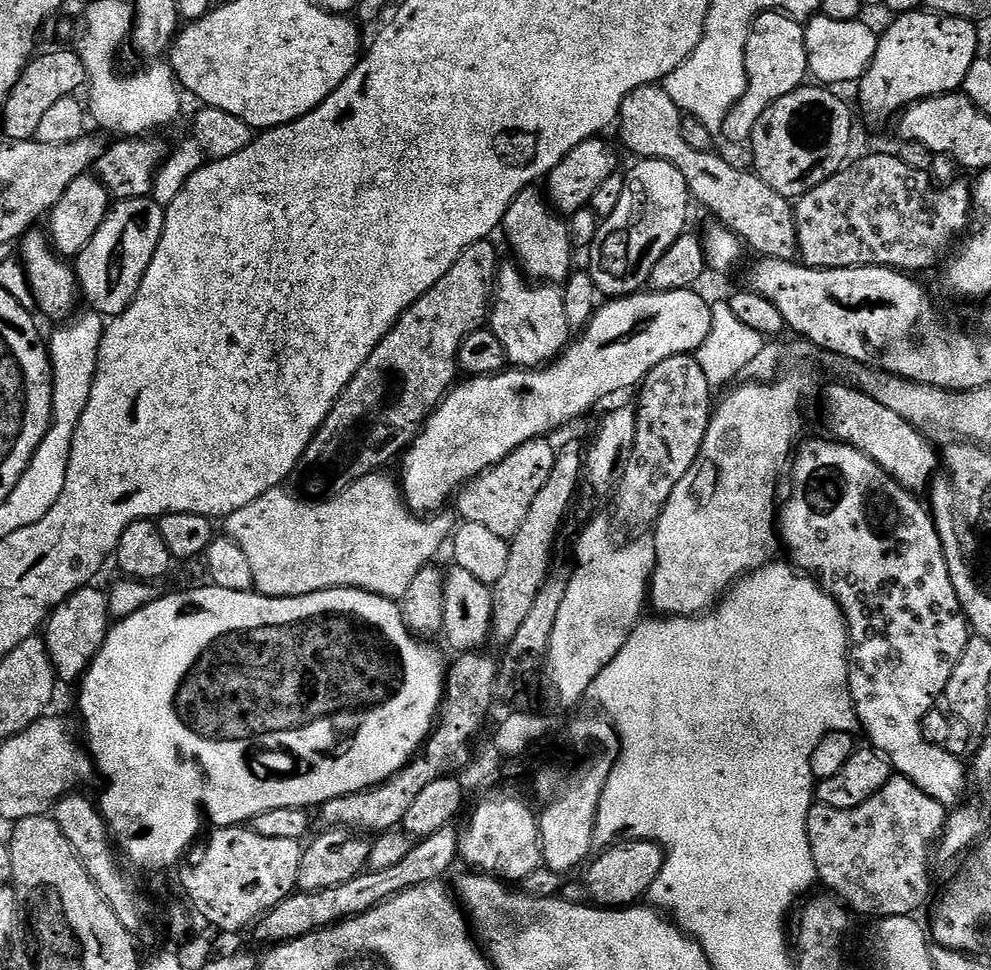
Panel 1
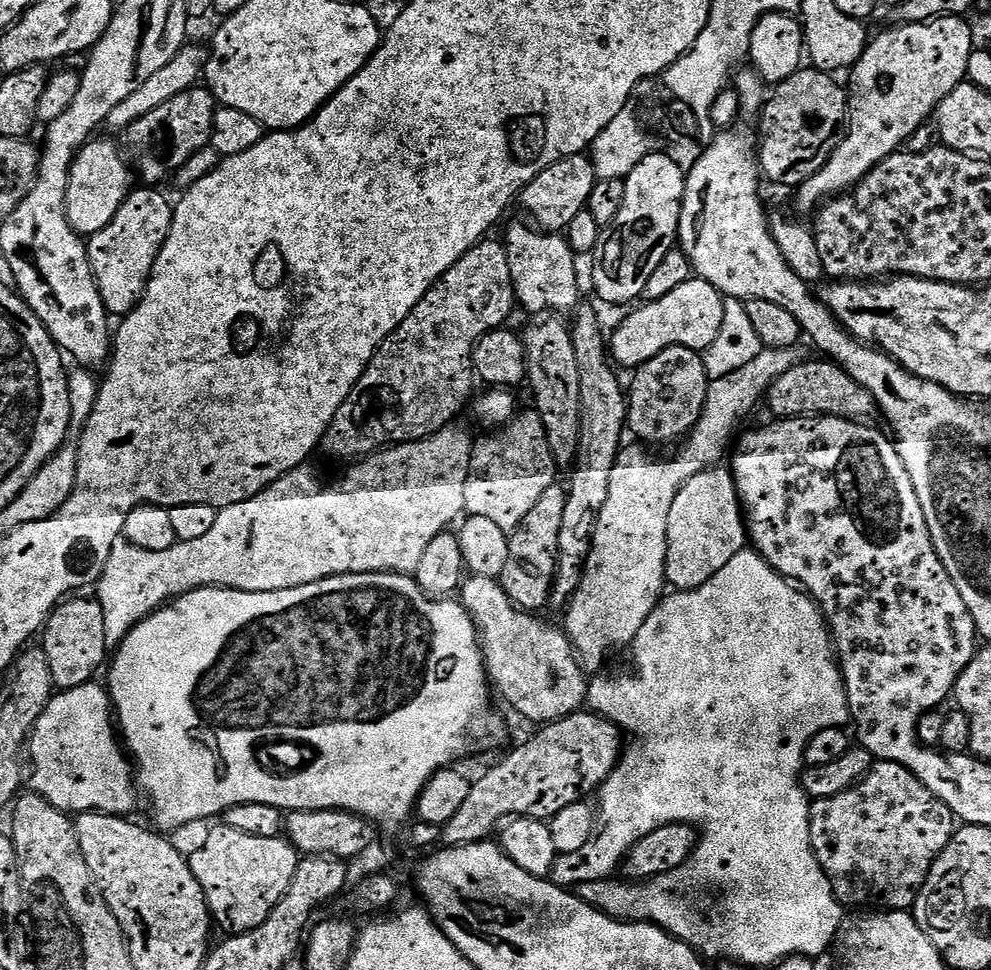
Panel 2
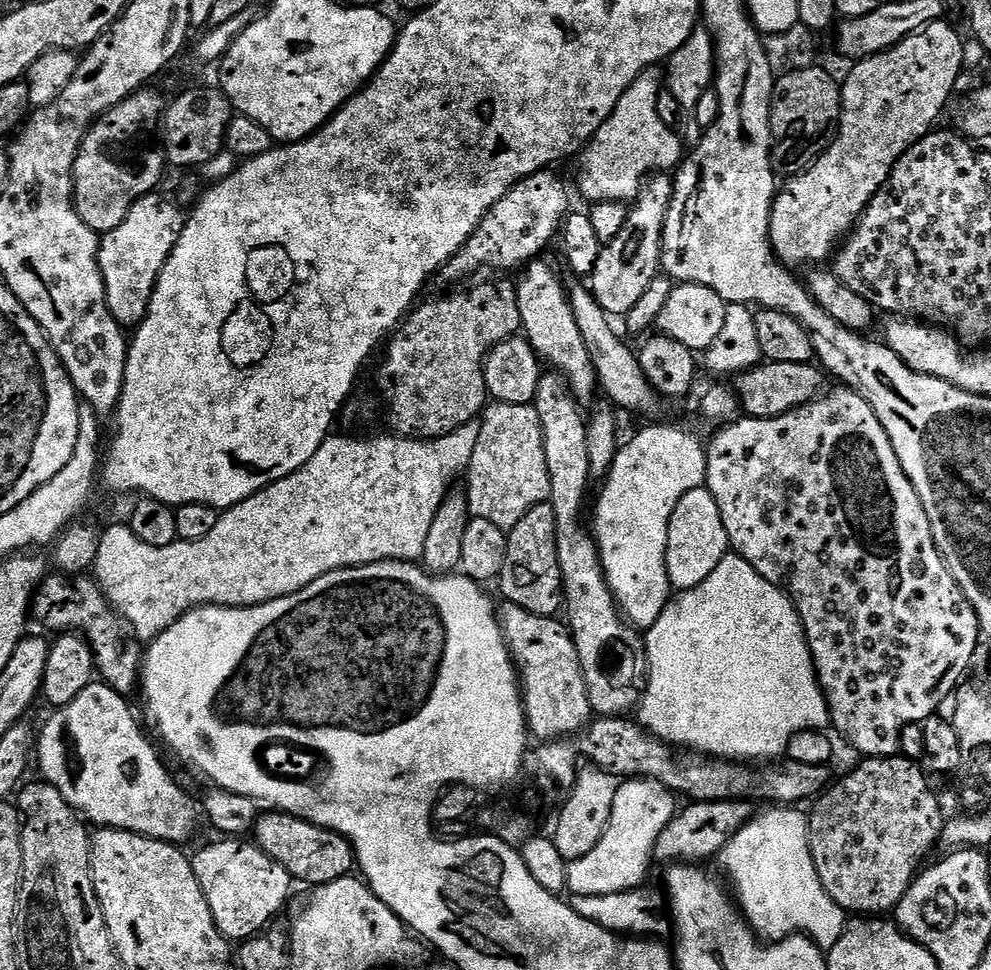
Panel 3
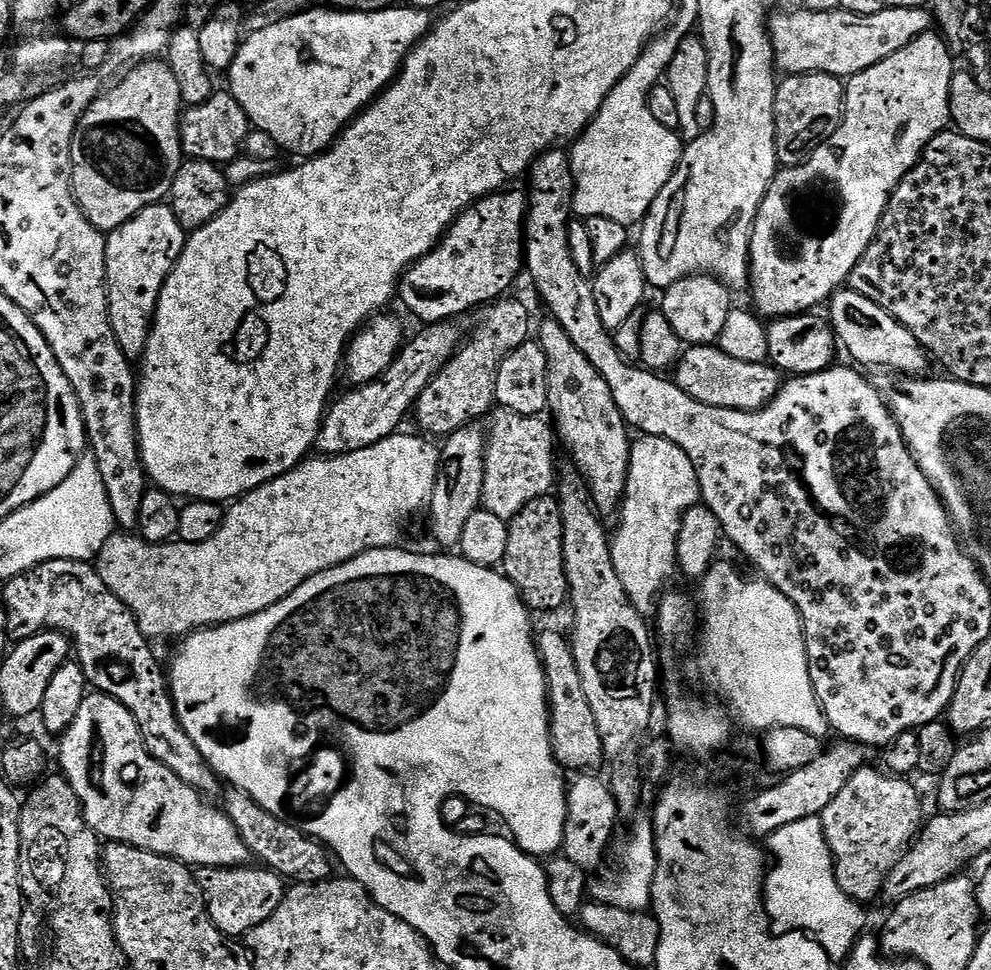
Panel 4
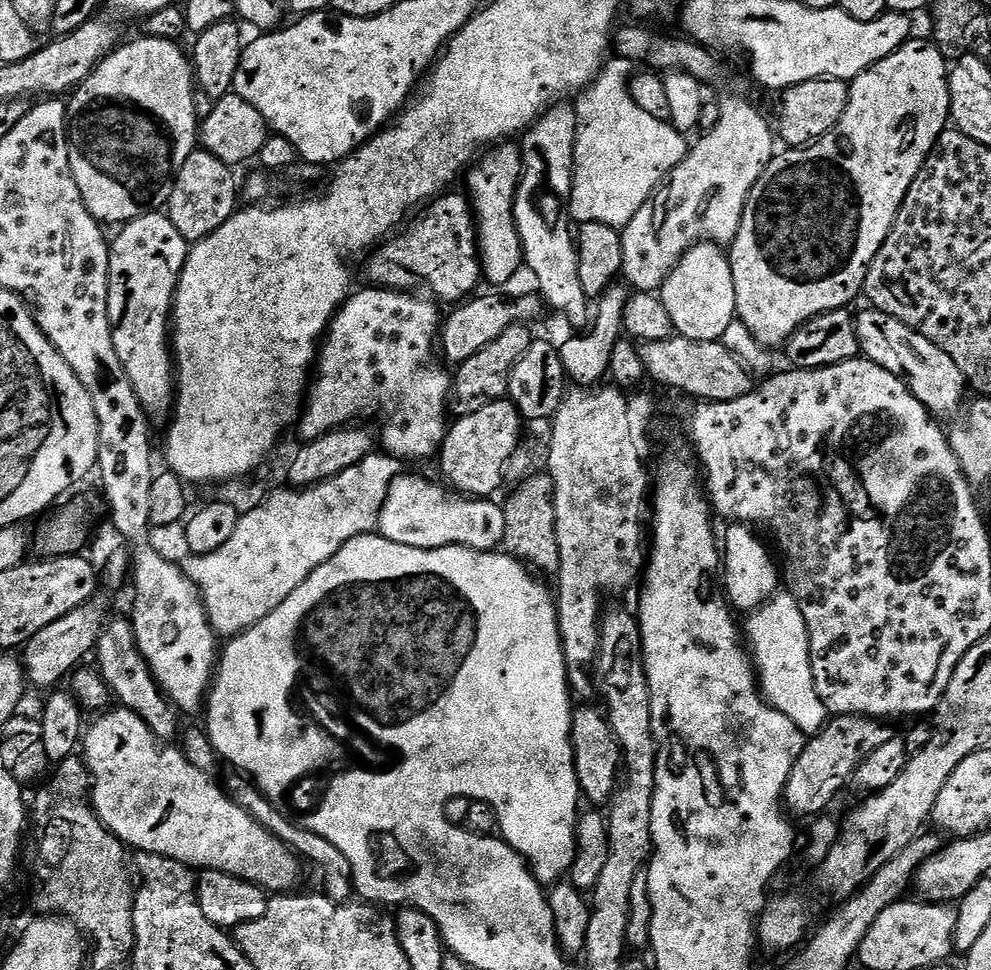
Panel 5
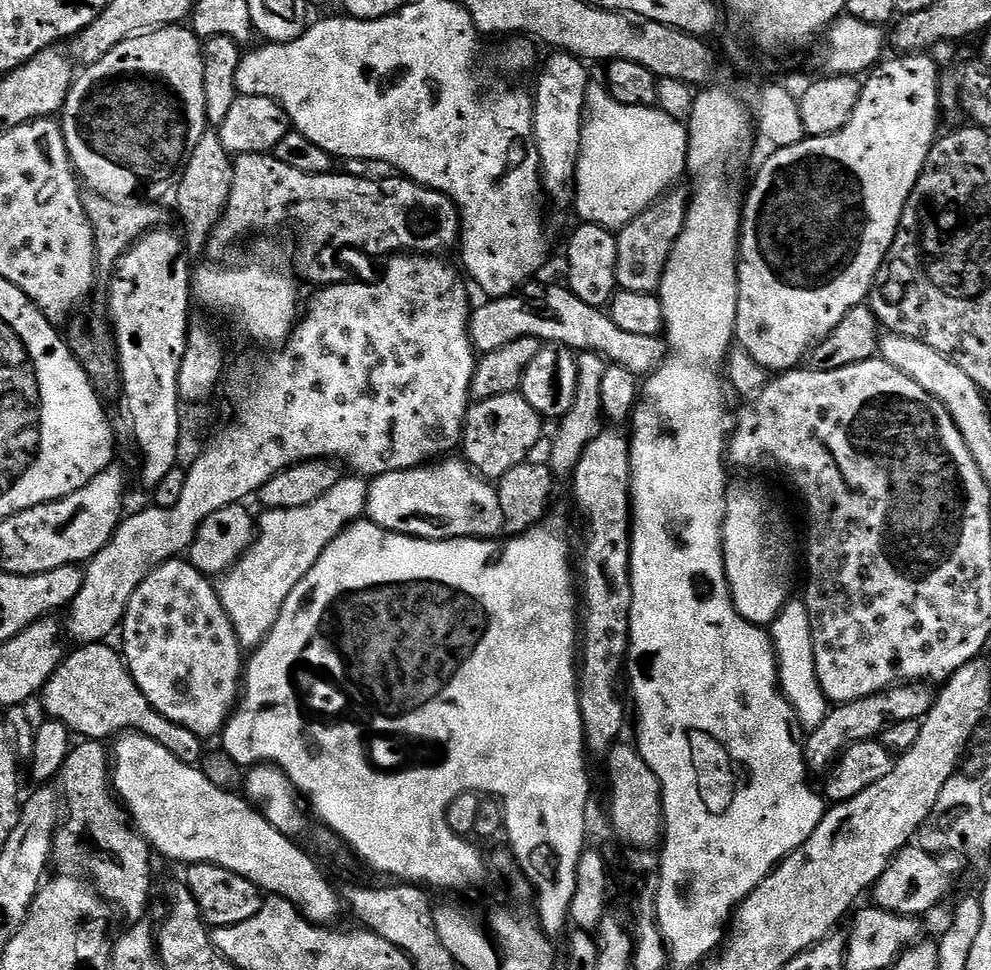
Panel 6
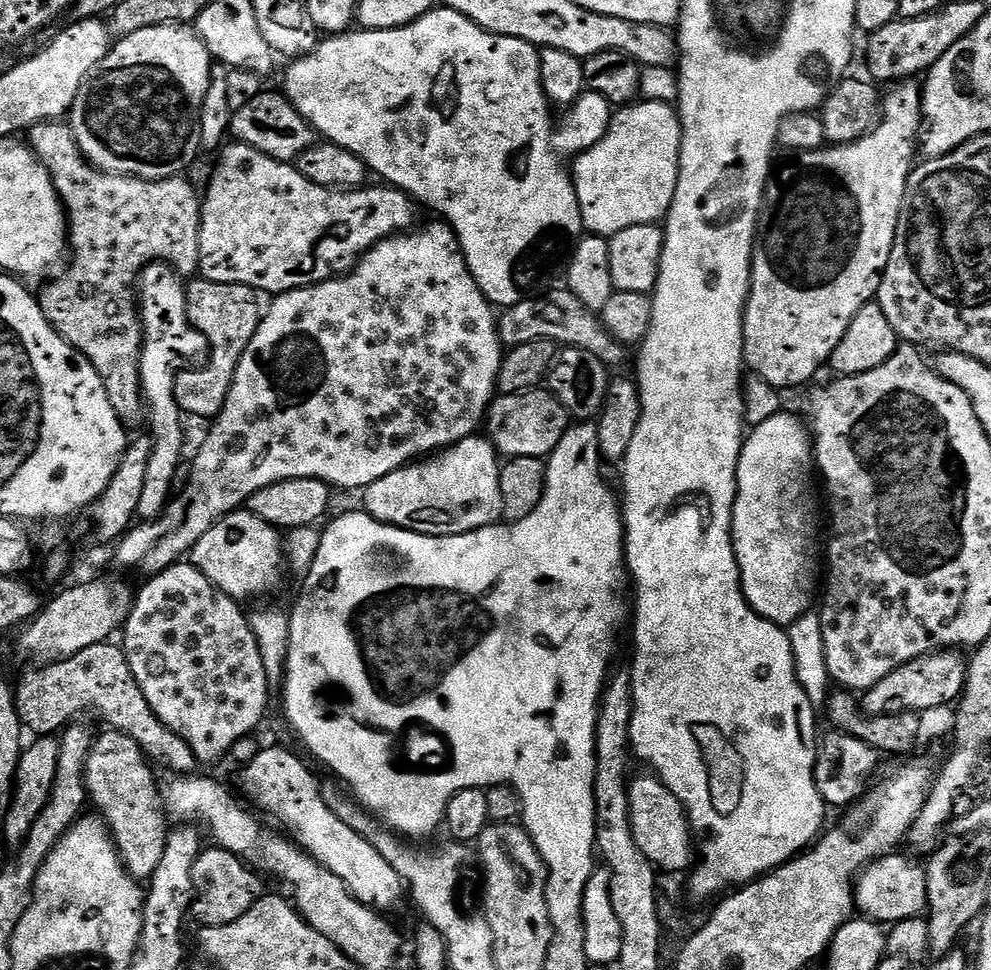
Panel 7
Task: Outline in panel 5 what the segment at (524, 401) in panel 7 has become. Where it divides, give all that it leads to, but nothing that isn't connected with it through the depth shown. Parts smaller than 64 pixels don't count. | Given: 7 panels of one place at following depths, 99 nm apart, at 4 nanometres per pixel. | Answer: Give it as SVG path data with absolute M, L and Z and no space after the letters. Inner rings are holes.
M508 398L495 400L482 406L482 410L459 417L449 427L438 453L443 479L457 493L469 498L488 498L496 494L492 492L503 486L509 460L521 447L520 424L520 410Z

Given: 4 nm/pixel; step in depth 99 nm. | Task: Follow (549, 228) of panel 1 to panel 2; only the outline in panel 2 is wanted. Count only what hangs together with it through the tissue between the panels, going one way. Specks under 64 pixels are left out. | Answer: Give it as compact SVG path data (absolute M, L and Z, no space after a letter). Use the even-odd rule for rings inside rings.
M527 223L524 224L510 225L508 233L502 236L502 243L508 250L515 303L519 307L521 304L528 312L560 312L563 308L575 309L582 300L580 280L576 277L577 255L572 251L567 239L556 234L545 234Z

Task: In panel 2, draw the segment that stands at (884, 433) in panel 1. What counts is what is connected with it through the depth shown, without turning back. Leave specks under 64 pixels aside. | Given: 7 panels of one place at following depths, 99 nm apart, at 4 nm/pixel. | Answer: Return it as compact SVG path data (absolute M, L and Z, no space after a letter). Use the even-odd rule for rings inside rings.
M800 362L795 363L793 367L786 372L786 374L782 374L780 377L773 382L772 387L768 389L766 393L766 404L768 400L768 408L773 412L773 417L782 419L782 420L795 420L797 418L821 418L823 416L836 416L839 420L848 420L855 422L864 422L868 419L867 416L874 412L874 401L871 395L864 388L858 386L851 380L849 376L846 375L840 368L836 367L834 364L830 362L820 362L824 364L800 364Z

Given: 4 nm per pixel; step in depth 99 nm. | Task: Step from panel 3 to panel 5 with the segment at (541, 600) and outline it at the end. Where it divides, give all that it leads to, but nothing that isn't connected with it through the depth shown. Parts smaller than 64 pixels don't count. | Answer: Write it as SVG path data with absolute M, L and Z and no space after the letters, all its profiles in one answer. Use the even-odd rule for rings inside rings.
M529 474L521 479L516 484L517 488L509 494L508 501L503 501L506 534L502 548L507 555L537 573L555 574L560 570L560 559L554 518L554 482L546 474L536 475Z

